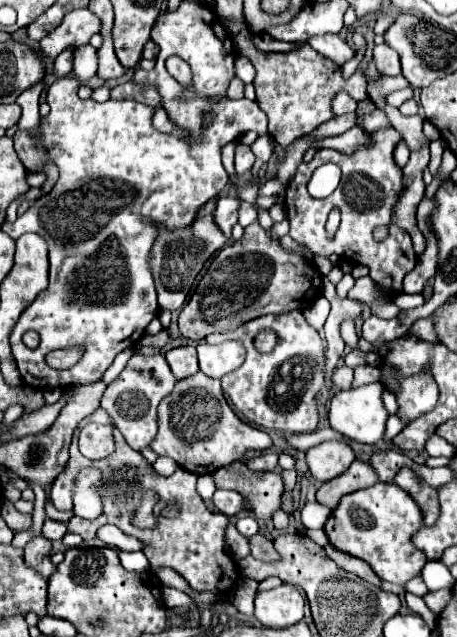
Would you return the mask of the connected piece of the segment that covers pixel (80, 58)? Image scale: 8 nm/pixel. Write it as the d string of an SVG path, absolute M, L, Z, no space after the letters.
M81 45L75 51L75 63L73 63L73 73L81 81L89 81L97 73L97 49L87 45Z

